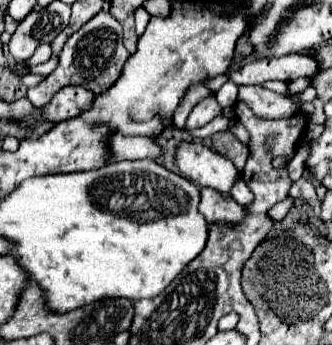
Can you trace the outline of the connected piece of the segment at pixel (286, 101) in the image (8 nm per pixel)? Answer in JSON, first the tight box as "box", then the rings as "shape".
{"box":[239,86,297,120],"shape":[[[239,86],[239,100],[243,100],[253,114],[263,120],[291,118],[297,112],[297,106],[289,96],[275,94],[263,86]]]}

